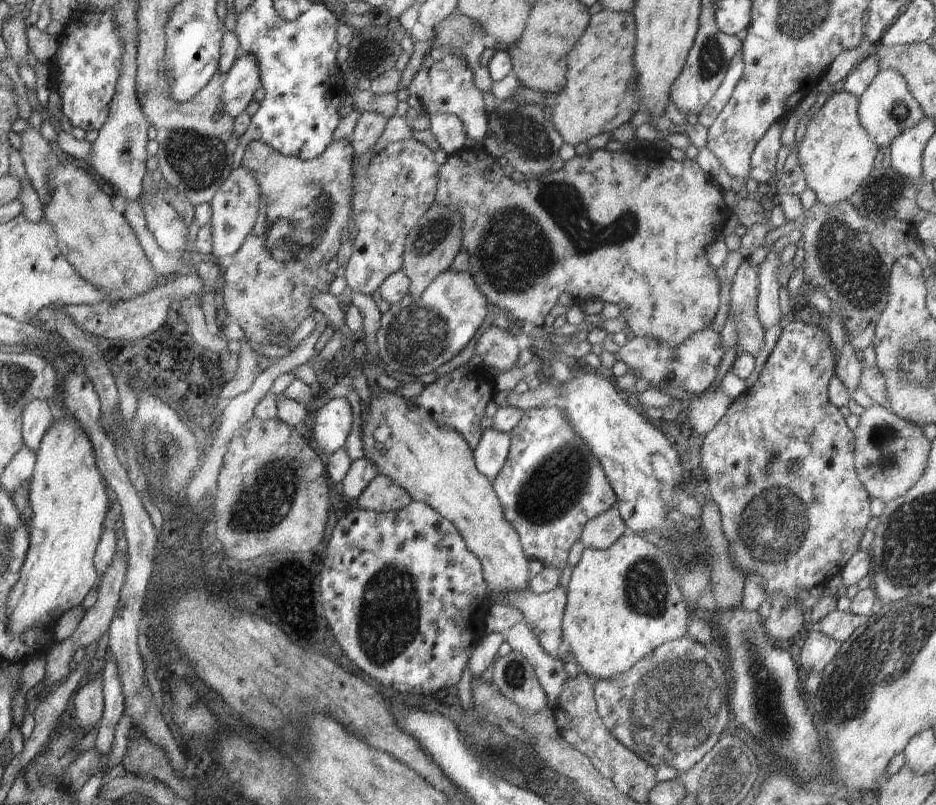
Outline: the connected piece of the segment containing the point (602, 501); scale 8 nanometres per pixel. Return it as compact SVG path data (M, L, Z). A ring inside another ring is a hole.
M562 408L526 409L518 425L509 433L511 448L499 476L491 482L505 520L516 532L525 558L538 560L558 575L567 567L570 549L581 540L584 526L604 512L615 508L617 497L601 465L588 446L572 431Z

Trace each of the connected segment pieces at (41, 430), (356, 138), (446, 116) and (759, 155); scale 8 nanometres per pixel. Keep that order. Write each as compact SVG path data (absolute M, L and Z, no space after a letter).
M31 401L23 411L23 440L32 452L38 451L40 442L50 426L53 426L53 414L46 401Z
M364 112L356 124L355 132L350 137L354 158L358 159L372 151L380 136L384 133L387 123L383 115L375 112Z
M449 113L430 115L430 130L438 141L440 149L447 155L457 154L465 148L467 135L462 122Z
M775 123L767 134L756 144L751 155L749 176L762 186L775 178L778 152L781 148L781 132L779 123Z

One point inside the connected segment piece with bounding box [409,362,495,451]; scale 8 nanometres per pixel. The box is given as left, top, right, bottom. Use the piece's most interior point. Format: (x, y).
(458, 399)

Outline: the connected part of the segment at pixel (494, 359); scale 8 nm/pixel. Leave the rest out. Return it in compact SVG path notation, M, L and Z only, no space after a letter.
M492 326L476 342L475 354L482 358L483 367L487 370L493 368L508 373L518 363L520 346L516 336Z

